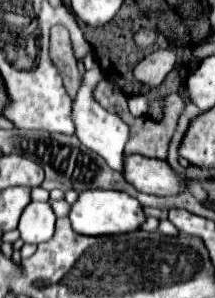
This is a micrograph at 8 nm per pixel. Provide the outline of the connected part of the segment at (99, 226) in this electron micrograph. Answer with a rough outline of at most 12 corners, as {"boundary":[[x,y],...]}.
{"boundary":[[85,190],[71,206],[85,236],[135,232],[143,206],[125,192]]}

